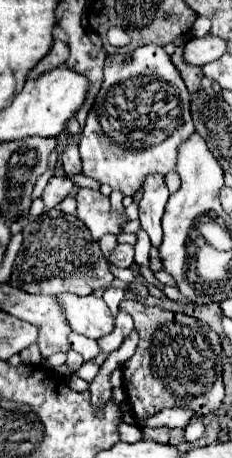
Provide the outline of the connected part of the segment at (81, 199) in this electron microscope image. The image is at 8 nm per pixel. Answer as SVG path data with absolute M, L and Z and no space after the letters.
M80 187L76 191L78 201L78 219L86 223L92 237L98 241L106 233L122 233L120 225L126 221L126 215L112 215L110 213L110 201L100 191Z

